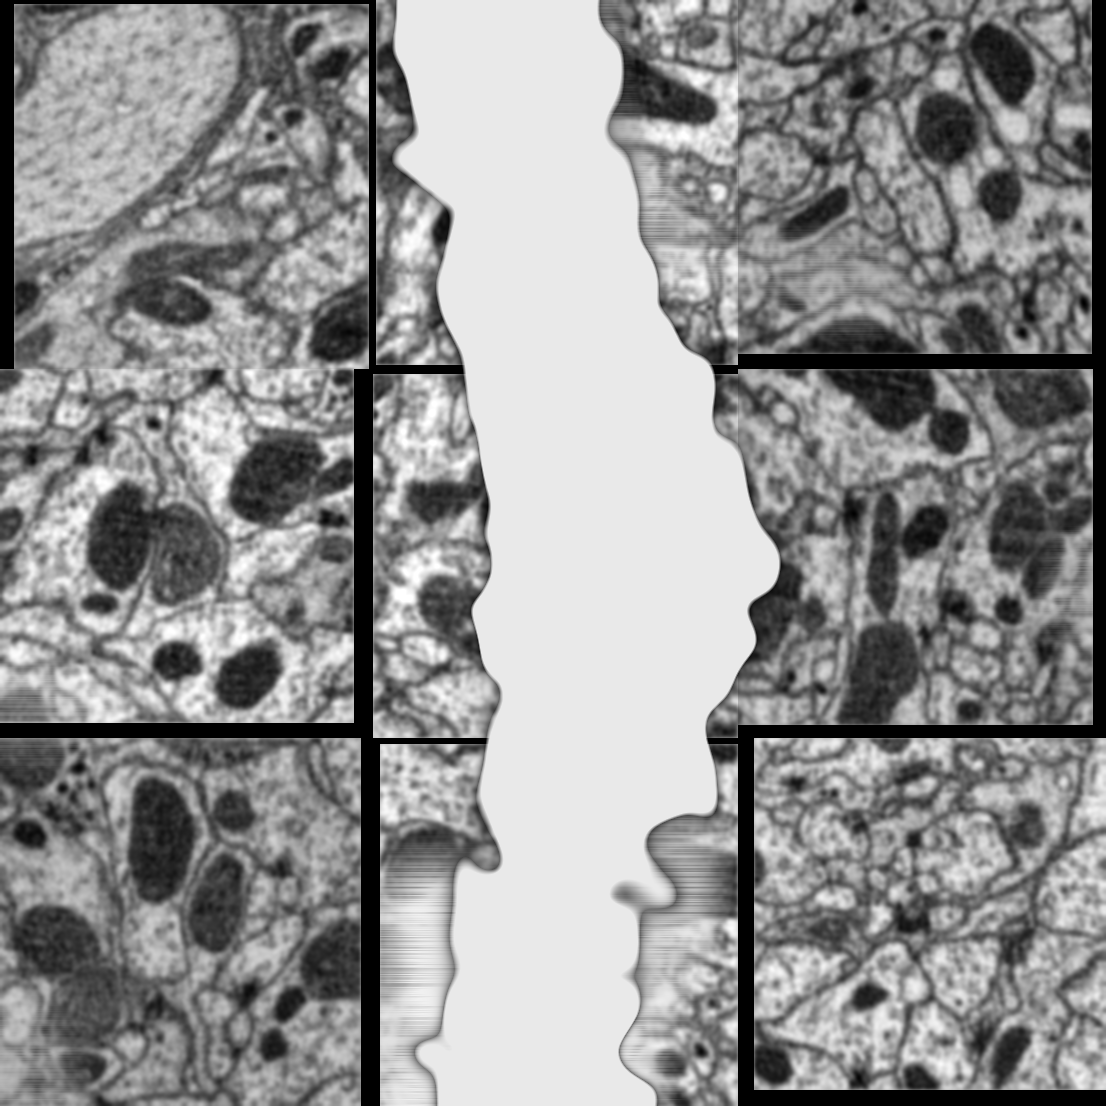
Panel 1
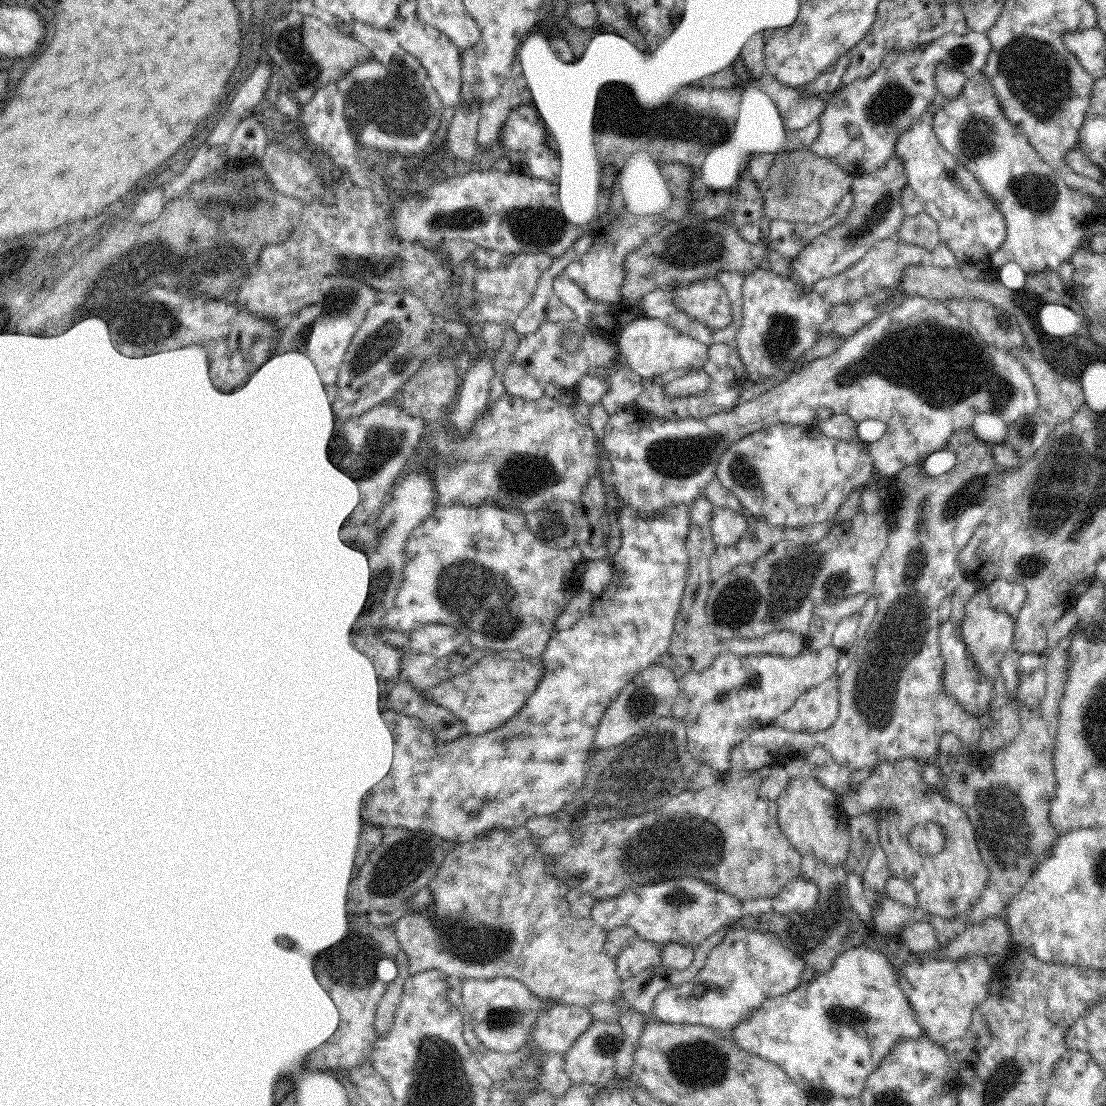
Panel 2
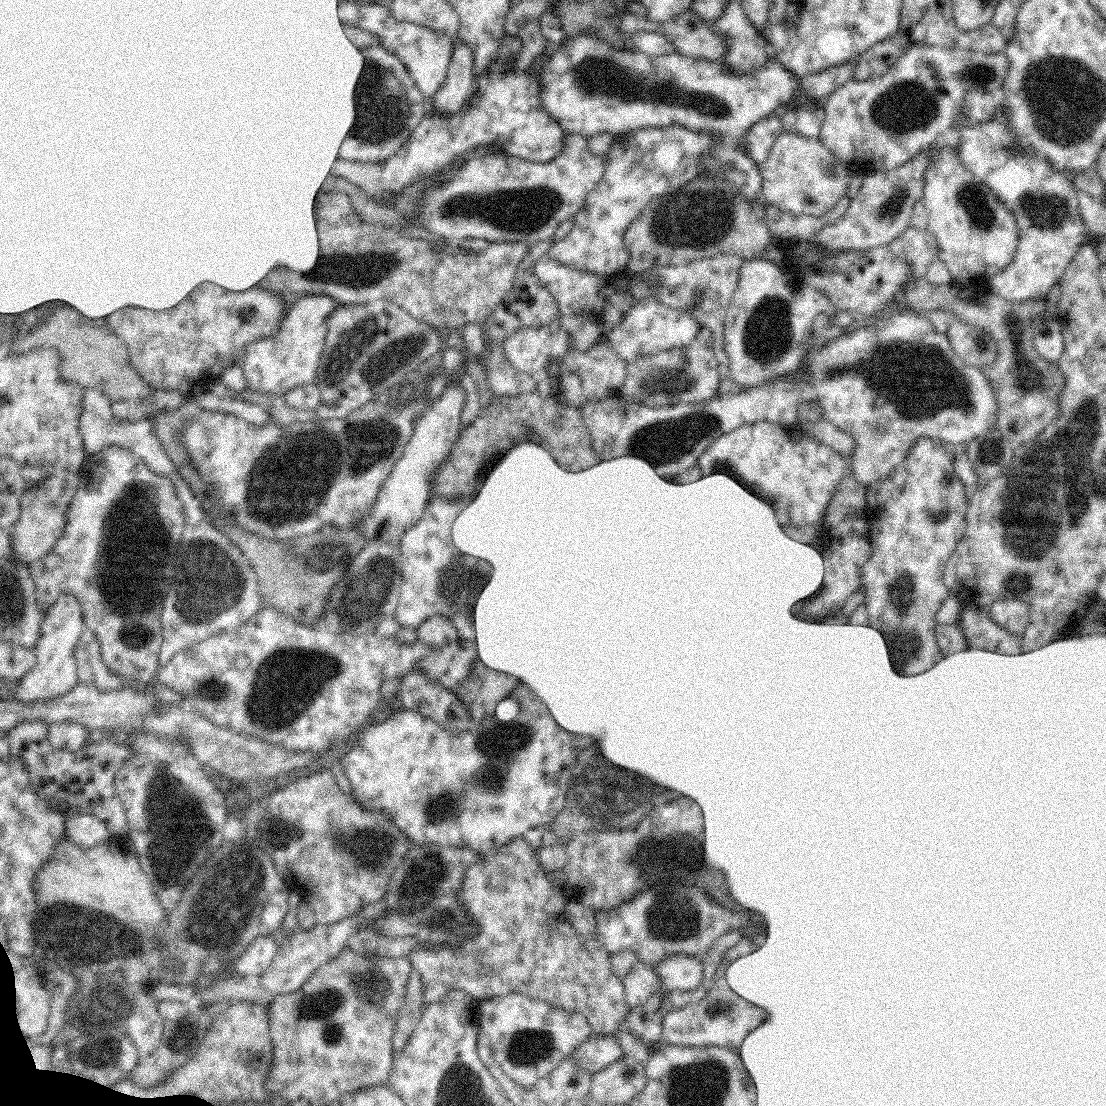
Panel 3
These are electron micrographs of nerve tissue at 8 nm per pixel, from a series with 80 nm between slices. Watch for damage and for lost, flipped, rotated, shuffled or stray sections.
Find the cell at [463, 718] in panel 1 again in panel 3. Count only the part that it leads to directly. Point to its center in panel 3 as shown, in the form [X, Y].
[483, 691]

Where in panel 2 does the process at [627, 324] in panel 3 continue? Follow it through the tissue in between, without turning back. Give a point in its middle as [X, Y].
[652, 346]

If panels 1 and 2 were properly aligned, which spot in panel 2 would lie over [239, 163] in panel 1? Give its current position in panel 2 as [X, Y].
[223, 157]

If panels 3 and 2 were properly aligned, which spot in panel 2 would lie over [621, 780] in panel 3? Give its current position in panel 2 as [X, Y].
[647, 771]

